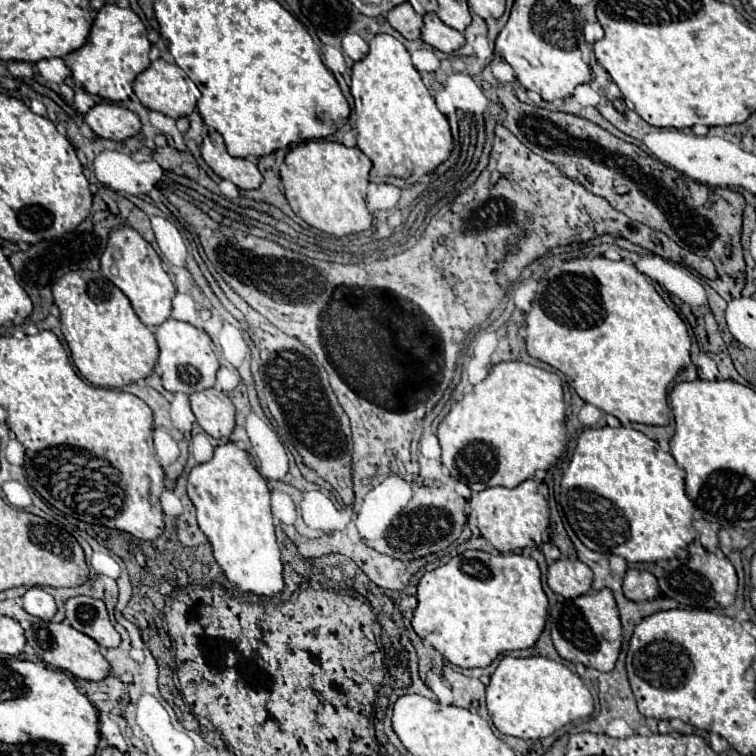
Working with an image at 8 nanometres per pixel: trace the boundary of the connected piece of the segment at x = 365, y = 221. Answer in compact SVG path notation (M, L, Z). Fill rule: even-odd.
M310 140L288 151L280 165L286 199L292 211L308 225L342 237L370 229L372 213L366 209L364 197L372 161L358 149L334 141Z

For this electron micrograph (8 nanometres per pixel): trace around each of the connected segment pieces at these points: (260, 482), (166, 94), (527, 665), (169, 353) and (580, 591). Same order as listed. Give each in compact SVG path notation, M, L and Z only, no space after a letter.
M232 441L218 445L210 461L192 467L188 475L188 497L196 507L202 533L212 543L214 559L224 569L228 581L246 593L266 597L280 593L284 581L280 547L276 543L270 511L270 489L250 455L234 447Z
M156 59L144 73L140 73L134 81L134 93L146 109L160 111L172 119L188 117L196 107L201 93L195 83L174 63L166 63L164 59Z
M504 657L486 687L486 707L500 733L534 741L550 737L570 721L588 717L594 711L594 699L582 679L564 663L548 657Z
M176 319L164 321L156 331L156 341L160 347L160 373L162 373L162 385L164 389L176 393L190 395L194 391L210 389L216 383L216 371L218 371L218 359L212 347L212 341L206 331L196 329L190 323L182 323Z
M558 559L548 565L548 585L554 593L566 599L574 599L590 591L592 571L588 565L584 565L578 559L576 559L576 567L574 561L570 559Z

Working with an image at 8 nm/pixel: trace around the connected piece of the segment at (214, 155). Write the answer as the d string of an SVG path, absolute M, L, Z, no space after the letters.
M212 131L204 139L200 151L202 151L202 159L208 163L208 167L222 179L232 181L238 189L258 189L260 187L262 175L258 171L256 163L250 159L240 159L240 157L228 155L220 133Z

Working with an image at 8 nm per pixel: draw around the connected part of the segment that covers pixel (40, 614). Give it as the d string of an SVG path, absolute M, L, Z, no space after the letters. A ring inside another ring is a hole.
M30 587L22 597L22 601L24 601L24 609L42 621L50 621L56 615L54 599L40 587Z

